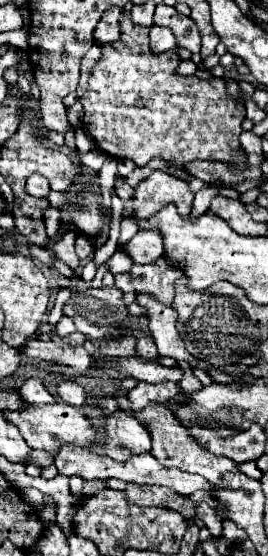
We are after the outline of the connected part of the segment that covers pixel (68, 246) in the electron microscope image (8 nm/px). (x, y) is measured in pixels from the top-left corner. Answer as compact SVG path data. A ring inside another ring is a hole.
M68 230L54 246L56 246L56 258L60 258L62 262L66 262L72 270L76 270L80 266L80 258L74 254L74 240L76 240L78 232Z

